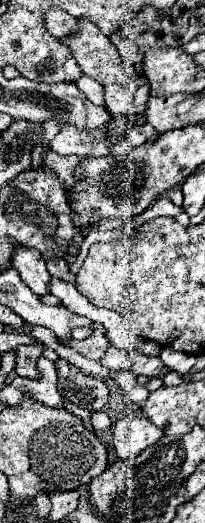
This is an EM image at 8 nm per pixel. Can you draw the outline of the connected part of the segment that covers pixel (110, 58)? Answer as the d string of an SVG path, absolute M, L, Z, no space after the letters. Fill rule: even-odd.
M79 17L79 23L77 25L79 25L79 29L75 33L67 35L67 39L61 37L59 41L71 49L77 65L81 67L81 71L85 75L93 77L101 85L125 83L125 85L131 85L131 87L139 87L143 83L143 77L133 77L131 75L131 71L127 69L127 65L123 63L119 51L117 51L117 47L111 43L111 39L107 35L101 33L101 29L95 23L91 23L87 17Z

